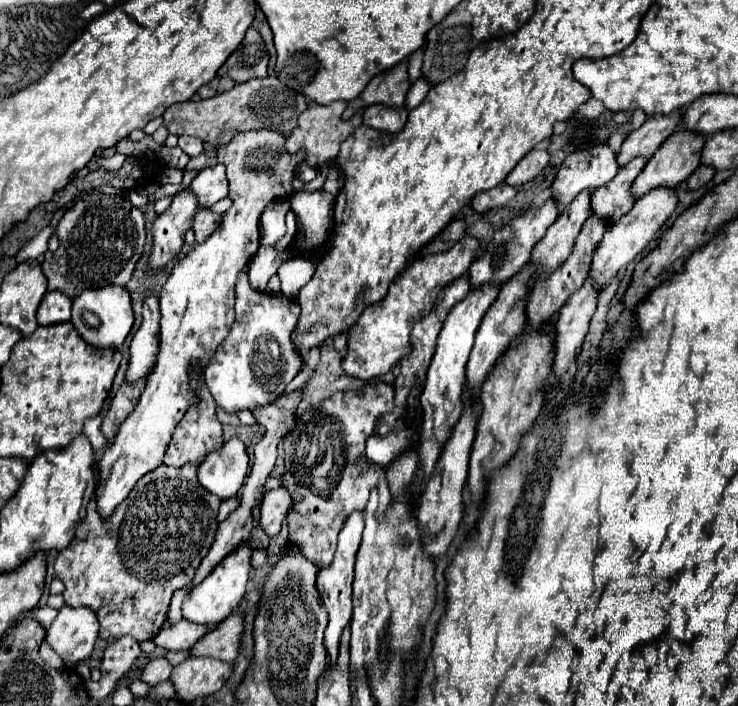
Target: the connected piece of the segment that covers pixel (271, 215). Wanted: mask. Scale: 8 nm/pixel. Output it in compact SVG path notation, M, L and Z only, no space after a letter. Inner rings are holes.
M271 200L271 204L267 204L260 220L262 245L275 244L285 236L285 214L287 200Z

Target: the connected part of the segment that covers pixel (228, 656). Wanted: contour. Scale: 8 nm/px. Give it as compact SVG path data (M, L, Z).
M233 612L219 628L213 628L205 634L193 648L191 656L215 656L219 660L231 662L237 658L241 648L241 634L243 634L243 612Z

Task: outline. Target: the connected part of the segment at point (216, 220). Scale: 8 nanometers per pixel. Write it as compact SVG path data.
M199 208L197 214L195 214L195 222L193 222L195 240L197 240L199 244L205 242L205 240L215 232L215 228L219 228L221 220L223 220L221 214L211 212L209 208Z

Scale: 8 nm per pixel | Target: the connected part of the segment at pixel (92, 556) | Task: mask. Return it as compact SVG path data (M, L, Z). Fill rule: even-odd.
M161 464L153 472L145 474L135 484L127 500L123 500L109 518L99 516L97 500L93 496L87 504L87 516L77 528L75 540L55 558L55 578L65 584L65 602L69 606L91 608L99 618L103 640L117 640L125 634L137 638L139 642L155 638L167 618L173 592L193 580L197 566L213 544L219 504L221 500L215 494L197 484L193 464L185 464L181 468Z

